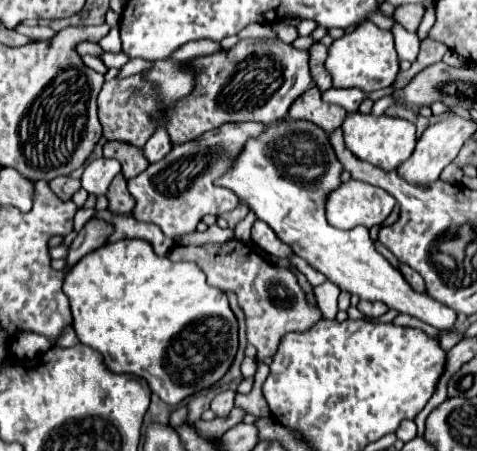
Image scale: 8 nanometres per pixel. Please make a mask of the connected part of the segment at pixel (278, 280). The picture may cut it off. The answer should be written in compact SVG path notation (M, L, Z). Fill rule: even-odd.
M238 239L226 241L222 245L174 247L168 251L168 259L192 261L206 273L210 285L236 293L238 305L246 317L246 339L256 347L258 361L262 361L264 357L272 357L278 349L280 339L286 333L306 331L308 327L312 327L316 321L322 319L320 311L312 309L306 303L304 291L300 289L296 277L288 269L274 267Z

